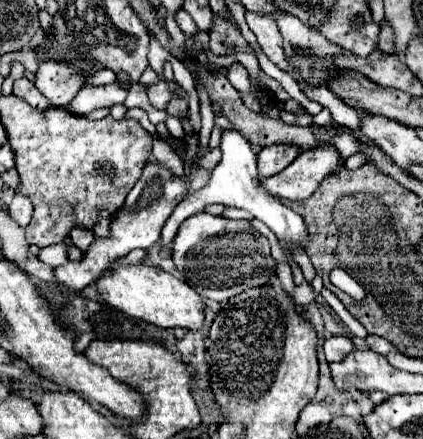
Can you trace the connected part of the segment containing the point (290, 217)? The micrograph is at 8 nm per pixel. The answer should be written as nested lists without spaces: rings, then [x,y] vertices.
[[[223,128],[221,132],[221,162],[215,166],[215,170],[211,172],[211,178],[207,182],[205,188],[201,188],[199,192],[195,192],[193,196],[189,196],[187,200],[183,200],[175,212],[171,214],[171,218],[167,220],[167,224],[163,226],[161,232],[161,240],[163,242],[171,242],[177,234],[177,228],[181,226],[183,220],[187,220],[191,214],[195,214],[197,210],[201,210],[207,204],[225,204],[225,206],[235,206],[235,208],[243,208],[247,210],[253,218],[261,220],[263,224],[267,224],[273,234],[277,236],[279,242],[285,242],[287,246],[293,248],[301,248],[305,250],[305,242],[309,238],[309,232],[305,228],[303,218],[293,212],[289,206],[285,206],[283,202],[279,202],[275,196],[269,196],[269,192],[265,192],[257,180],[257,156],[251,150],[251,144],[235,130],[235,128]]]

